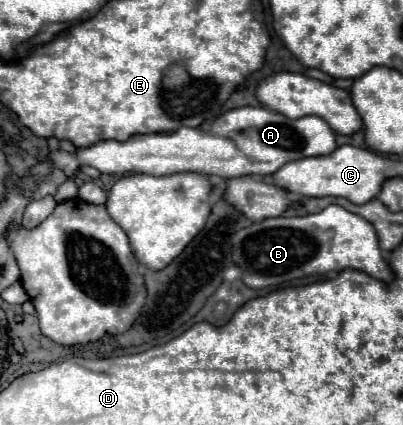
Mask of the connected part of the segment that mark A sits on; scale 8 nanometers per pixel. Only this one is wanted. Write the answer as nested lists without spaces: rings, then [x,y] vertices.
[[[240,107],[230,109],[220,115],[208,131],[196,127],[180,127],[174,133],[152,133],[152,135],[132,135],[128,141],[100,141],[92,147],[78,149],[74,155],[66,151],[52,153],[52,161],[58,169],[72,177],[82,165],[92,165],[102,173],[148,173],[148,175],[172,175],[182,171],[220,175],[220,177],[240,177],[240,175],[270,175],[282,165],[312,157],[328,155],[336,149],[334,131],[320,117],[288,119],[266,107]]]

